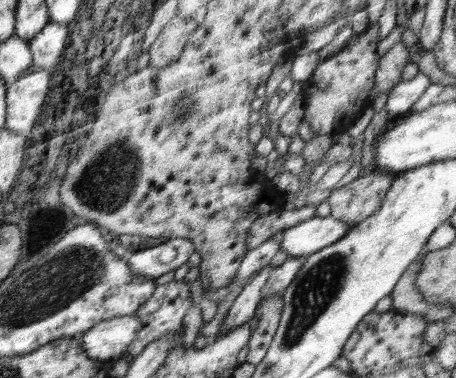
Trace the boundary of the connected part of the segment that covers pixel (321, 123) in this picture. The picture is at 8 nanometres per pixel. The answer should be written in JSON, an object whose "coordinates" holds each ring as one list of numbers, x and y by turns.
{"coordinates":[[370,24,365,32,353,38,340,52,319,63,302,86,300,93,306,97,304,119,316,135,332,136,348,130,370,105,368,97,374,87,374,75,380,62,378,35,378,24]]}

